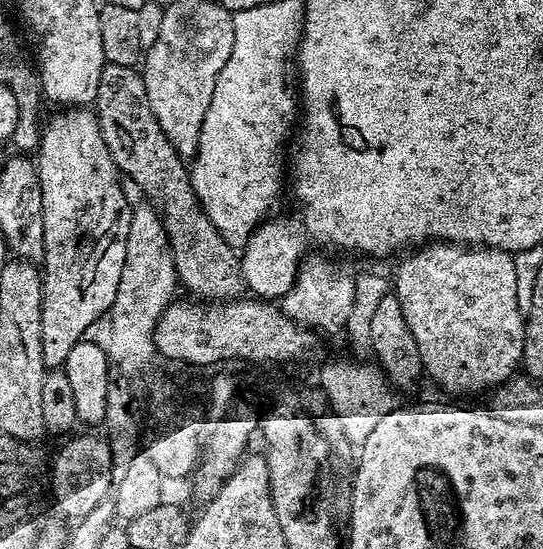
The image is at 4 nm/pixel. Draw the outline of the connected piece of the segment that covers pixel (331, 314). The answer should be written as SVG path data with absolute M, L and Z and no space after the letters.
M320 256L303 259L296 274L296 282L280 300L283 314L307 330L339 335L347 324L354 304L355 275L355 271L351 271L346 265L339 266L338 263Z

